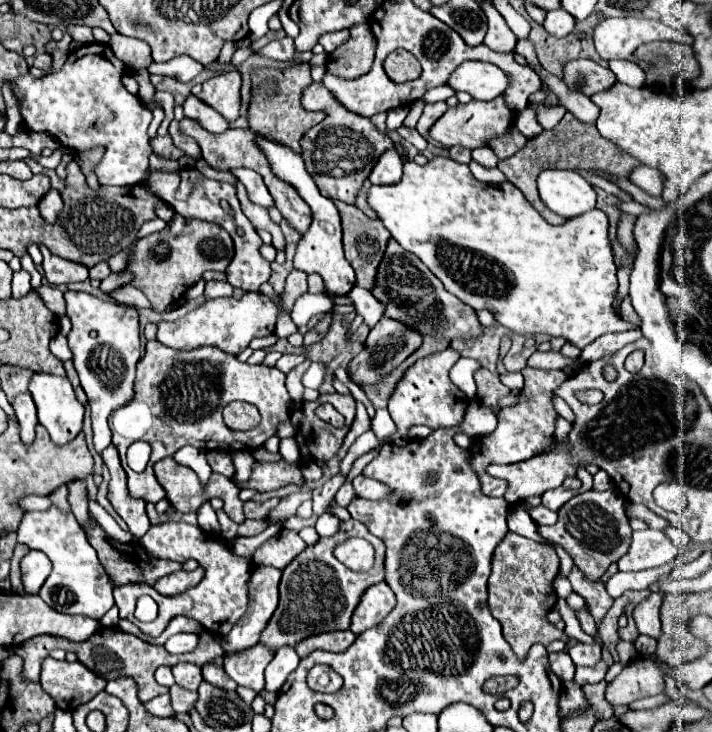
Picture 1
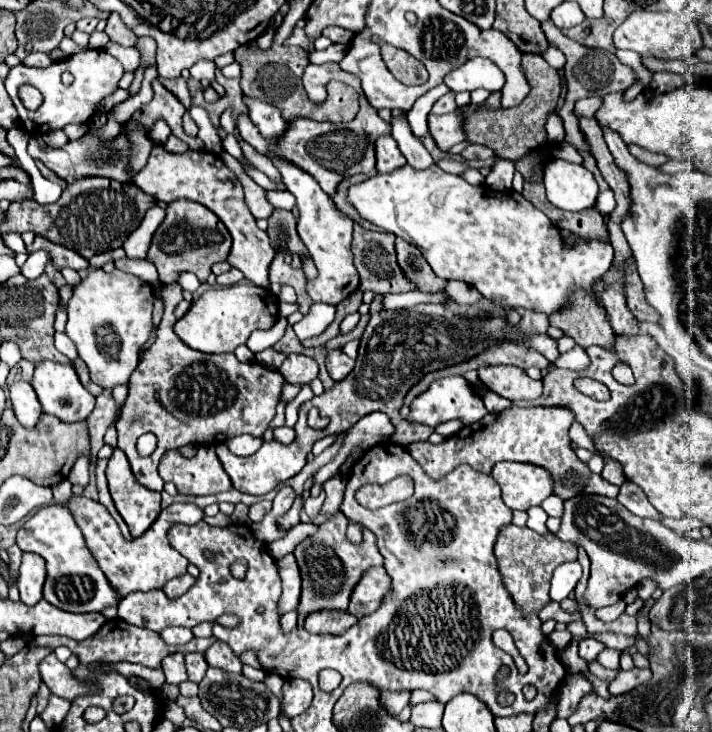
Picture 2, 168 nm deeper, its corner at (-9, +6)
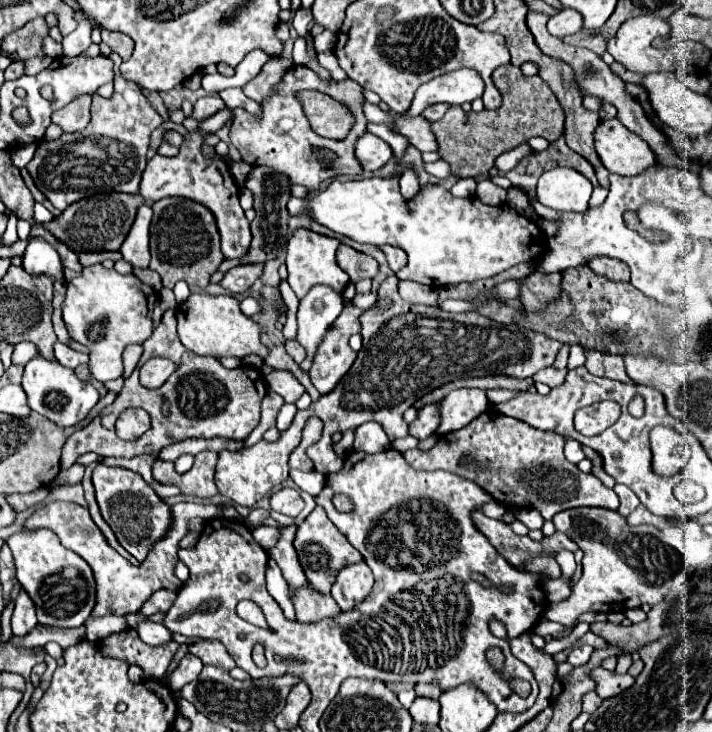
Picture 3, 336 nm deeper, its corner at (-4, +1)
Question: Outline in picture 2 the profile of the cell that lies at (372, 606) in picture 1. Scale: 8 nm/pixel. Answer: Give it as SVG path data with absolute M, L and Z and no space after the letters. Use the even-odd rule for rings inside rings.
M382 566L370 568L362 574L356 588L352 590L348 612L356 618L362 618L364 614L370 614L380 606L384 594L390 590L390 578Z

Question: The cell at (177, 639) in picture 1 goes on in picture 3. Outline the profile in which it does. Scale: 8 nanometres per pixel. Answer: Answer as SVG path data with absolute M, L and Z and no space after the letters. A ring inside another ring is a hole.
M151 621L149 623L141 623L137 633L147 645L163 645L163 643L173 641L173 637L171 637L173 633L161 623L151 623Z

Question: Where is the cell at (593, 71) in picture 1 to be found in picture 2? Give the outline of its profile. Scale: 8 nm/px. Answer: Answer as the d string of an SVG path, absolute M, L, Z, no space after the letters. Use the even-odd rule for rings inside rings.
M550 20L542 22L542 32L546 34L548 44L556 46L566 56L564 76L568 78L568 94L566 94L566 102L564 102L564 106L560 110L560 118L562 118L564 130L566 130L566 140L574 148L588 152L588 144L586 144L586 138L582 136L582 132L578 128L578 120L572 118L574 104L578 102L578 98L584 98L584 96L604 96L604 94L612 94L612 92L624 92L624 90L628 90L638 80L638 76L636 76L636 72L630 66L622 64L612 52L600 50L600 48L586 48L586 46L570 40Z

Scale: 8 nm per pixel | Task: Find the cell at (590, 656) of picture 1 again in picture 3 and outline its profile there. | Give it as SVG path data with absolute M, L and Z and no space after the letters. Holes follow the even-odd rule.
M577 645L577 647L573 647L573 649L571 649L571 653L569 653L567 661L569 661L571 665L579 667L579 665L583 665L583 663L587 663L587 661L589 661L591 653L593 653L593 647L591 647L591 645Z

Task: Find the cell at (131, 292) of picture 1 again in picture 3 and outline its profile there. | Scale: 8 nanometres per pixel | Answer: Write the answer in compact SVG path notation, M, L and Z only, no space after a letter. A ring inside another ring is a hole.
M33 237L23 255L23 269L31 275L49 275L63 281L63 265L57 251L41 237Z

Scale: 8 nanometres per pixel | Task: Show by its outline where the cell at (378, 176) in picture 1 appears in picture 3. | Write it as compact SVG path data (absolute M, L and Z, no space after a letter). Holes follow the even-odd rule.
M367 133L357 141L355 155L365 171L379 171L393 157L393 151L383 139Z

